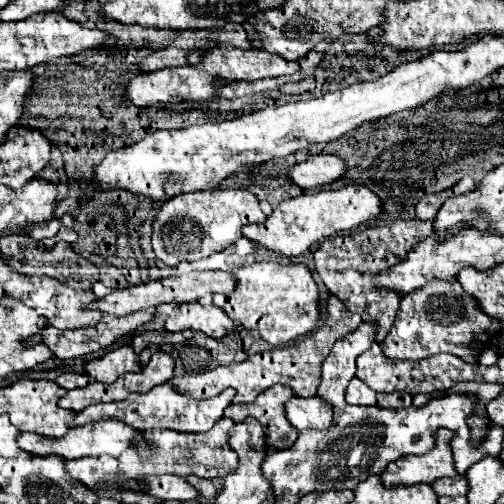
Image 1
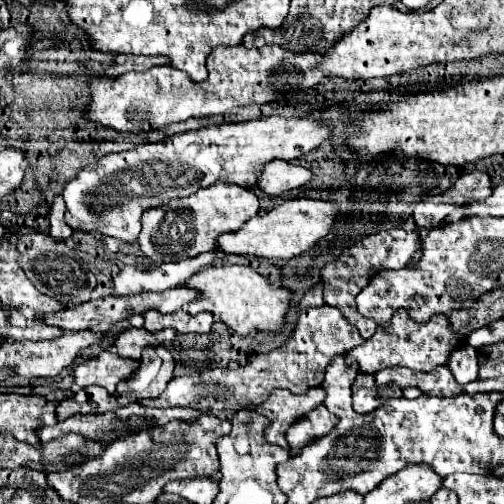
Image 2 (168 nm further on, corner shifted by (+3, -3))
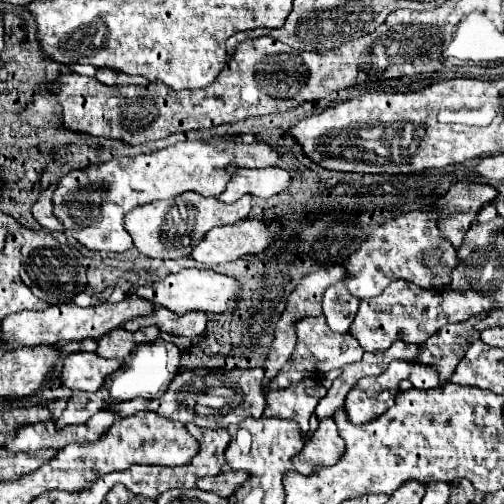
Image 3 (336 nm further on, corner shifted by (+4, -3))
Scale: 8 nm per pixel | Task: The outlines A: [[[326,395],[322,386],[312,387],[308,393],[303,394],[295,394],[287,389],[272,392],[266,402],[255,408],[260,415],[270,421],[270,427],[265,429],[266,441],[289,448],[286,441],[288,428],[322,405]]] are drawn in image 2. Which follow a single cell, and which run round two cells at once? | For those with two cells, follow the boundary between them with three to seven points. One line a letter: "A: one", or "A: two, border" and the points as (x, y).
A: one

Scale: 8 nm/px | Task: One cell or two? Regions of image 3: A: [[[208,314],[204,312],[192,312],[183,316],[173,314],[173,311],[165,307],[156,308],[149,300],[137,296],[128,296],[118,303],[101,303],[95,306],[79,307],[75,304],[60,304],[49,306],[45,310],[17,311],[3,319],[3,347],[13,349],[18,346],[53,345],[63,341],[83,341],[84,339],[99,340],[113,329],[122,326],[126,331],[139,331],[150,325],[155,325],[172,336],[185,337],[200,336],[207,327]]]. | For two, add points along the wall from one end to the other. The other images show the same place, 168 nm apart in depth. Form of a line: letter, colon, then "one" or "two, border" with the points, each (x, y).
A: two, border (156, 308), (150, 314), (133, 316), (121, 325)

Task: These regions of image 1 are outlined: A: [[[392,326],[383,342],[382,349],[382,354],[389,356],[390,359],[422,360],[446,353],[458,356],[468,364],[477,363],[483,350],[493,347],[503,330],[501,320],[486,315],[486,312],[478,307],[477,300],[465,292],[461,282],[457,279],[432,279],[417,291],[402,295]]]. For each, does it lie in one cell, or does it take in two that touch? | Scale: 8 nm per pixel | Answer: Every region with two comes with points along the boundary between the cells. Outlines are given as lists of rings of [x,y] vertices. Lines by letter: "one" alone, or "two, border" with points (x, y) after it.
A: one

